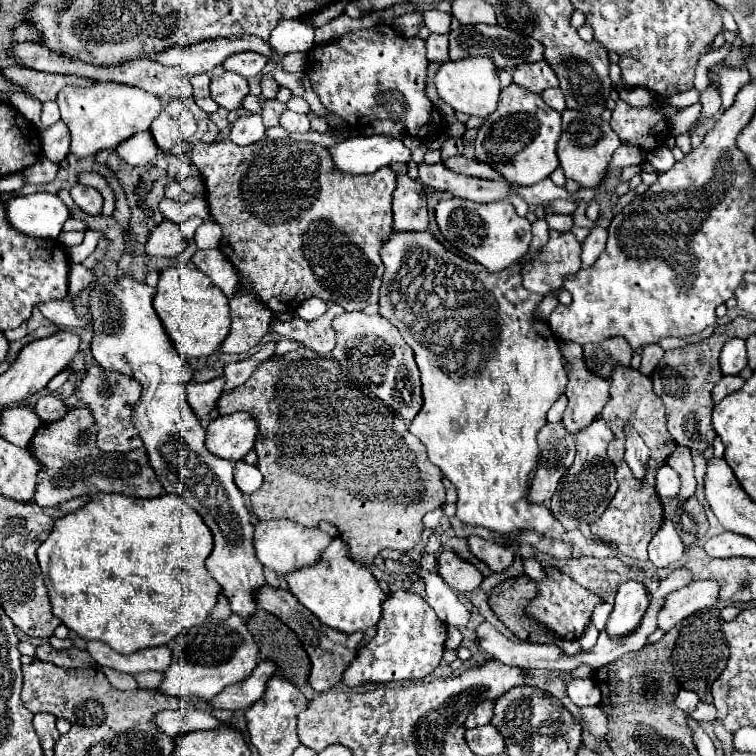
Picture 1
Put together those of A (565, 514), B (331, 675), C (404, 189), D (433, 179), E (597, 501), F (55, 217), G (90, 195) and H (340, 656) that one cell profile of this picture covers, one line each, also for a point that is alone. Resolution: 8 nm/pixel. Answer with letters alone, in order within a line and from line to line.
A E
B H
C
D
F
G

